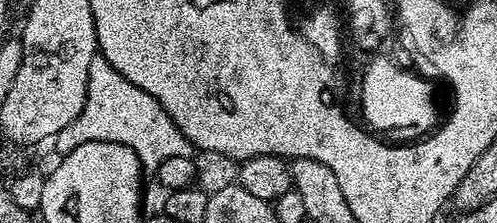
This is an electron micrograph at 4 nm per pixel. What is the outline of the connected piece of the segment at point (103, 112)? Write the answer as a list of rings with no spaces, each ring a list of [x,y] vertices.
[[[96,54],[89,66],[89,84],[86,85],[87,102],[72,124],[56,135],[58,141],[69,140],[74,145],[89,142],[120,143],[138,156],[147,172],[158,171],[159,165],[169,156],[192,157],[193,147],[187,137],[175,126],[175,121],[161,108],[163,98],[158,92],[150,94],[137,88],[123,76],[103,55]]]

